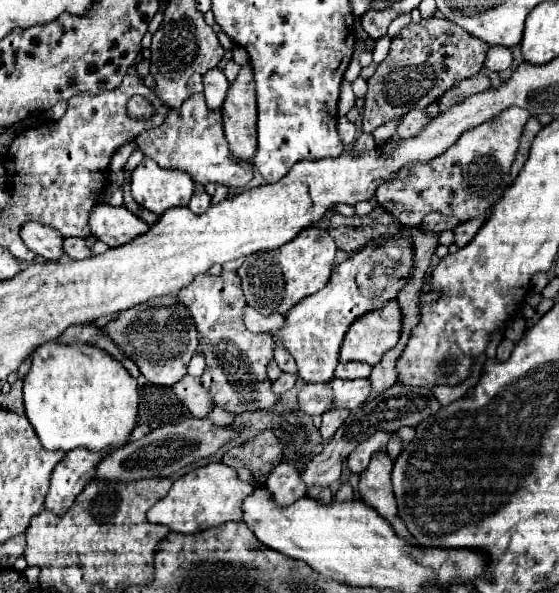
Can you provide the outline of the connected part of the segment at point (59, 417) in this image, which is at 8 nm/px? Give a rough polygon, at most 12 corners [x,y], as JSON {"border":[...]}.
{"border":[[42,343],[24,407],[46,451],[112,455],[136,379],[90,345]]}

